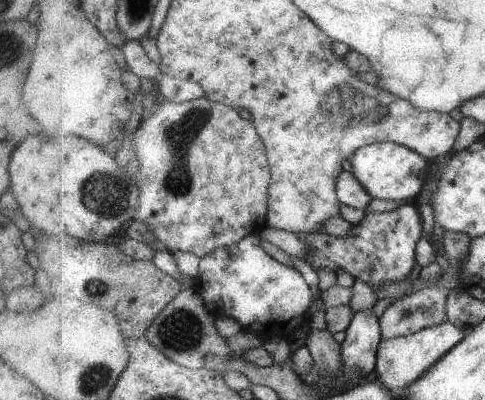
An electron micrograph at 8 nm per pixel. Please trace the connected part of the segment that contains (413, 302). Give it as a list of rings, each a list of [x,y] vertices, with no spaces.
[[[431,285],[397,299],[381,316],[384,339],[410,336],[448,320],[448,299],[453,287]]]

